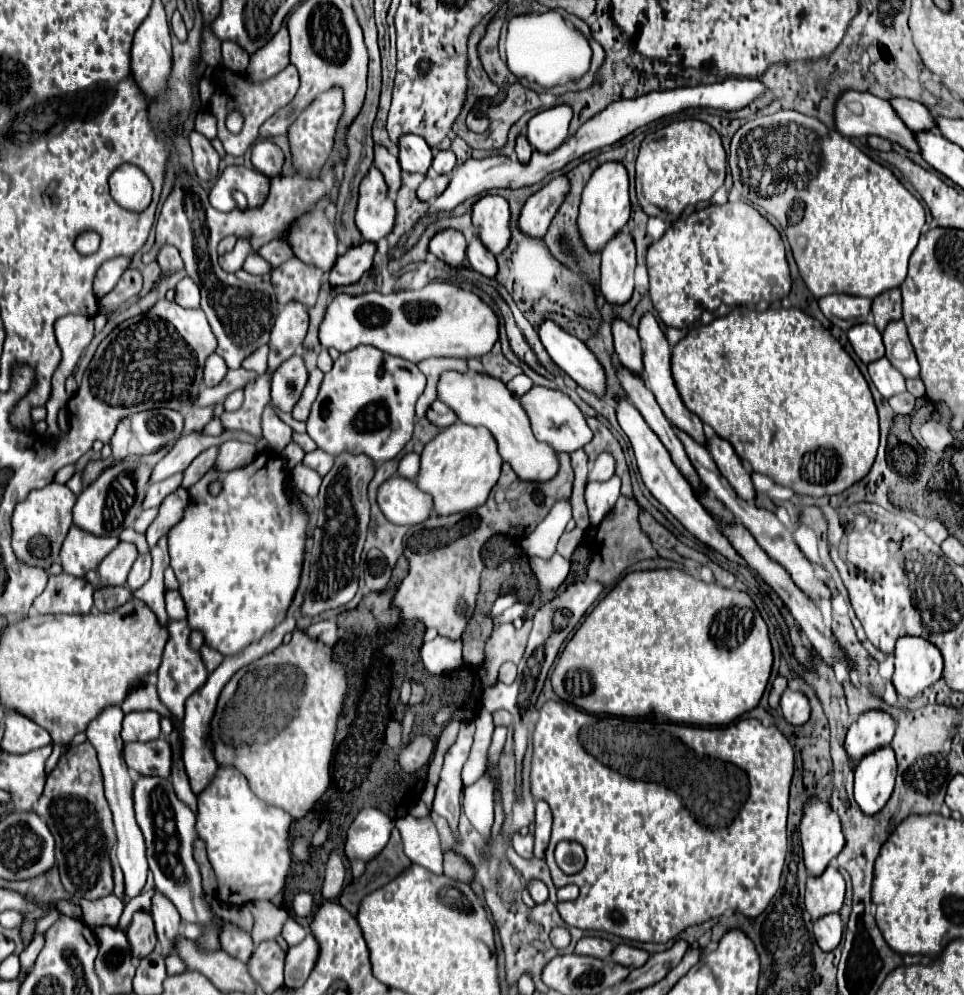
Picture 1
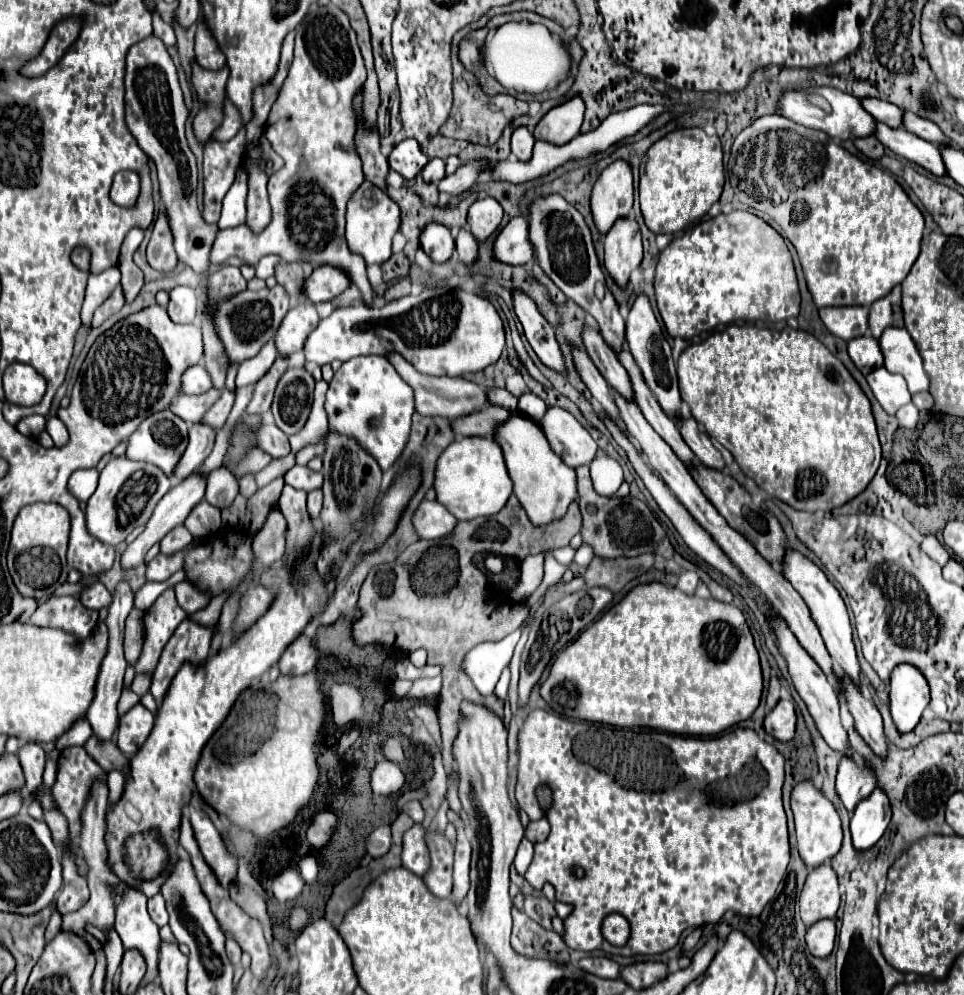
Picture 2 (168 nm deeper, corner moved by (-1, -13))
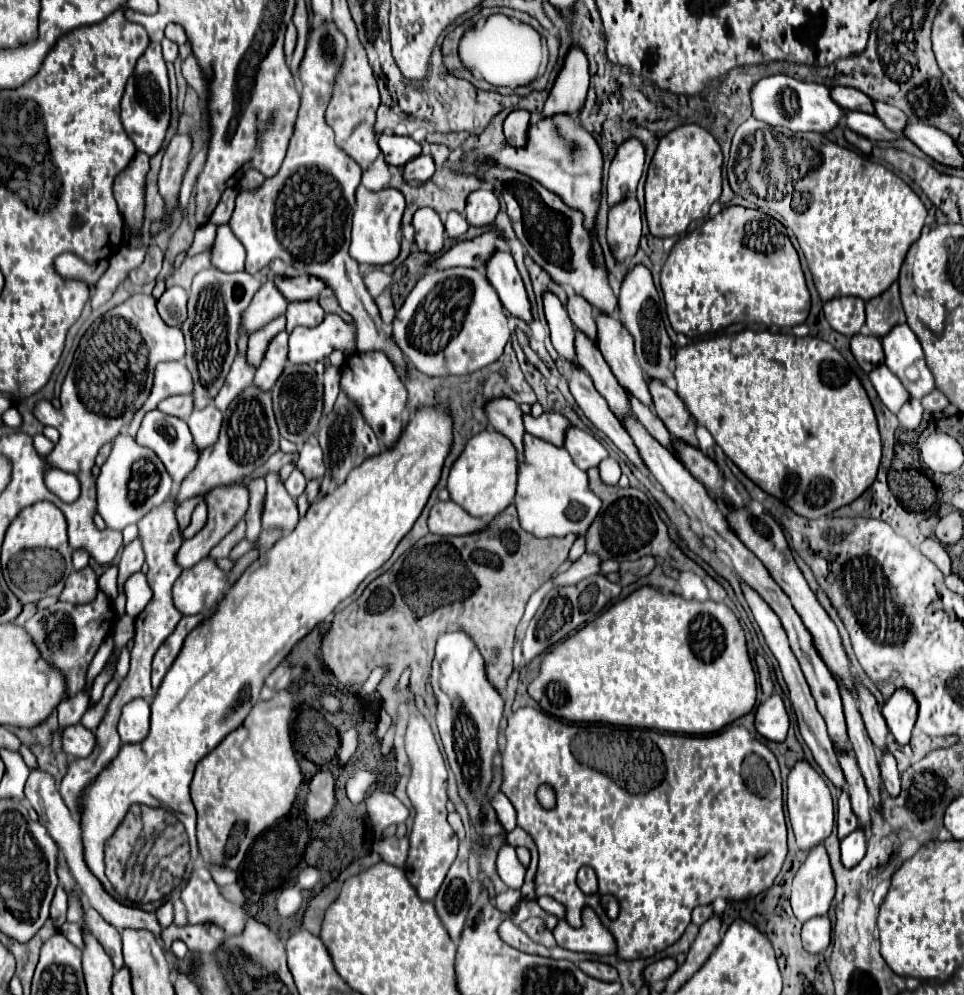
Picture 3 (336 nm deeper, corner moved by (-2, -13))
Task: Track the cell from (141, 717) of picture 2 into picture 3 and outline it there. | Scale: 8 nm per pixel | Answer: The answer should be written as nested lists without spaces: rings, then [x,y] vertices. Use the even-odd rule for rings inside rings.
[[[144,698],[130,700],[120,714],[118,734],[124,744],[134,744],[146,738],[150,728],[150,704]]]

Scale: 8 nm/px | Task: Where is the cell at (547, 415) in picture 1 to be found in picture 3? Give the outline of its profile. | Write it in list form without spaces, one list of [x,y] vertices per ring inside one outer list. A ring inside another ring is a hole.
[[[576,426],[566,432],[566,444],[564,446],[572,454],[576,466],[580,470],[590,470],[590,468],[598,466],[604,458],[608,458],[606,448],[592,434],[588,434]]]

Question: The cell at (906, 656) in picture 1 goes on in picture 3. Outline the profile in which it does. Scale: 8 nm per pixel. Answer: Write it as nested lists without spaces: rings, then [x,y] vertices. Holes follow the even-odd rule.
[[[906,690],[894,692],[894,696],[882,708],[882,716],[886,720],[890,734],[902,746],[910,742],[910,732],[916,722],[916,712],[918,712],[916,698]]]

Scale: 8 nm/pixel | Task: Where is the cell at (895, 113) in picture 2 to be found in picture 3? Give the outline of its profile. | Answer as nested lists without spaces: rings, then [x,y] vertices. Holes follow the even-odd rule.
[[[832,86],[830,90],[832,90],[832,100],[842,104],[844,110],[858,110],[858,112],[874,114],[872,100],[868,96],[864,96],[862,92],[854,90],[854,88],[846,88],[846,86]]]

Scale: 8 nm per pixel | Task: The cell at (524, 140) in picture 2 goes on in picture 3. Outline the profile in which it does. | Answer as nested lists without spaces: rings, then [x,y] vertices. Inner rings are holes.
[[[512,110],[504,120],[504,136],[510,146],[524,146],[526,132],[530,126],[530,112],[528,110]]]

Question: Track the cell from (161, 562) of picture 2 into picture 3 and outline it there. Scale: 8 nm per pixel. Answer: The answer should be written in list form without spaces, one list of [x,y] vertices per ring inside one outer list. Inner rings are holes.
[[[218,486],[214,490],[210,490],[206,494],[206,504],[208,504],[208,520],[204,524],[204,528],[192,536],[190,540],[184,540],[178,554],[176,554],[176,562],[182,568],[192,568],[192,564],[196,564],[198,560],[202,560],[204,556],[210,554],[210,550],[244,518],[246,510],[248,510],[248,502],[250,502],[250,490],[244,486]]]

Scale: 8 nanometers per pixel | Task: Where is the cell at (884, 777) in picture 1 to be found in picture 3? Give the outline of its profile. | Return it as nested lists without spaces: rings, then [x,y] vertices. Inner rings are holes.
[[[856,830],[840,842],[840,862],[846,868],[856,866],[866,854],[866,832]]]

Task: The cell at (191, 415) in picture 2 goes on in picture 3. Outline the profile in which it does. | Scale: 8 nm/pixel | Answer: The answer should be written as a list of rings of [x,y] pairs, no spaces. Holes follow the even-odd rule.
[[[176,394],[176,396],[168,396],[166,400],[162,400],[158,406],[156,406],[160,412],[164,414],[170,414],[170,416],[176,416],[176,418],[182,418],[186,420],[190,414],[192,414],[192,396],[188,394]]]

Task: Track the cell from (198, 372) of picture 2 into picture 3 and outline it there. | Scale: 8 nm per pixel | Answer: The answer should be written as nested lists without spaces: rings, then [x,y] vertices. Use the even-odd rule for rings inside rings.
[[[160,362],[154,372],[154,384],[148,402],[144,402],[144,408],[140,408],[134,415],[128,429],[129,434],[132,437],[136,436],[144,414],[156,408],[160,400],[172,394],[190,394],[190,392],[192,392],[192,378],[186,366],[182,362]]]

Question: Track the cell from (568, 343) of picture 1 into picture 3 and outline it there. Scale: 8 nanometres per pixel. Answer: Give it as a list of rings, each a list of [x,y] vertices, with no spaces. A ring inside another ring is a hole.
[[[496,250],[490,260],[486,262],[486,278],[496,288],[502,304],[508,312],[520,316],[526,324],[532,322],[530,314],[530,300],[524,290],[524,282],[518,274],[514,258],[506,250]]]

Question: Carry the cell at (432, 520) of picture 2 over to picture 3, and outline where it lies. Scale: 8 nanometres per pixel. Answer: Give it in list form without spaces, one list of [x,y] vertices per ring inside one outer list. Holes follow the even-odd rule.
[[[436,502],[430,510],[428,528],[432,534],[446,536],[466,536],[472,532],[480,532],[480,528],[488,528],[488,522],[482,518],[472,518],[464,512],[456,502]]]

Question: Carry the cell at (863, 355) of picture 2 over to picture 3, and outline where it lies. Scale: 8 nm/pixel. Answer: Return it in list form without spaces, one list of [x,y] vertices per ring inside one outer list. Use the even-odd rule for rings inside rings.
[[[856,334],[850,340],[850,348],[852,354],[856,358],[856,362],[860,364],[860,368],[864,372],[872,372],[872,368],[880,366],[884,362],[884,352],[882,352],[882,344],[876,336],[864,336],[864,334]]]

